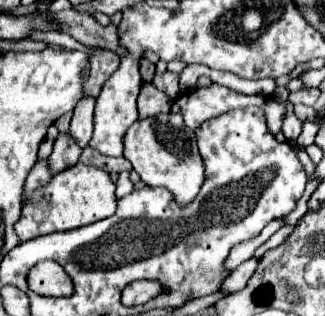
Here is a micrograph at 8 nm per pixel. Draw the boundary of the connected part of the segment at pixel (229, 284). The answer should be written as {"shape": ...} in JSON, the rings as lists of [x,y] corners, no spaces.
{"shape":[[[248,259],[248,261],[244,261],[242,265],[238,265],[238,267],[222,281],[220,291],[222,291],[222,293],[236,293],[236,291],[244,289],[244,285],[246,285],[246,281],[250,279],[250,275],[254,273],[256,265],[258,265],[258,259]]]}

